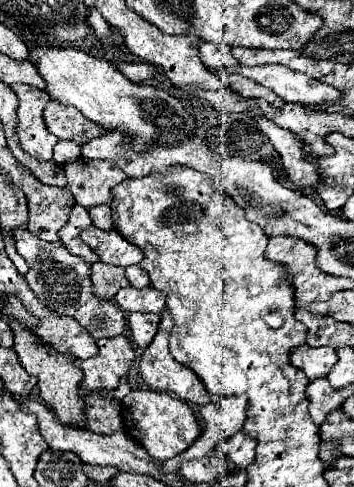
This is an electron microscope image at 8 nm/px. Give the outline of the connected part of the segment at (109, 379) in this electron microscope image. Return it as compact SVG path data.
M123 334L115 338L101 338L97 340L97 347L97 356L75 362L83 370L83 380L79 386L83 390L115 390L119 380L127 376L135 350Z

